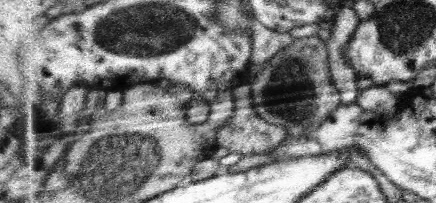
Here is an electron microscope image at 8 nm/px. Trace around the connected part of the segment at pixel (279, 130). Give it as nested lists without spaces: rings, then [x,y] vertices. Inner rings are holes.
[[[246,82],[242,86],[232,89],[234,98],[236,98],[236,111],[232,118],[224,123],[224,127],[220,127],[219,144],[234,153],[242,154],[242,156],[268,153],[274,147],[278,147],[288,136],[288,128],[286,126],[268,122],[258,115],[251,95],[251,87]]]

